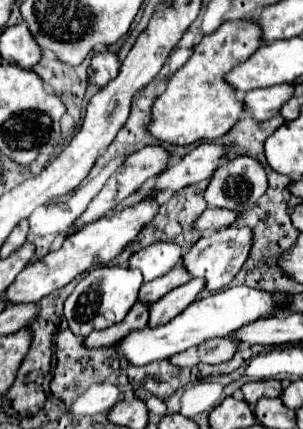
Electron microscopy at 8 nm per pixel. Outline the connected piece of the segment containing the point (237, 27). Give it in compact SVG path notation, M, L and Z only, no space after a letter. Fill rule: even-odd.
M248 19L224 21L218 27L218 31L202 37L202 41L194 47L192 59L168 79L166 91L154 101L154 107L152 107L152 113L150 113L150 121L146 125L150 135L156 137L158 141L168 143L168 145L186 147L186 145L192 145L196 141L214 141L214 139L222 137L224 133L228 133L232 129L232 125L238 121L238 115L242 113L242 103L236 99L236 91L226 87L224 75L234 65L240 65L242 61L246 61L258 47L260 47L260 29L258 29L258 25L254 25Z

